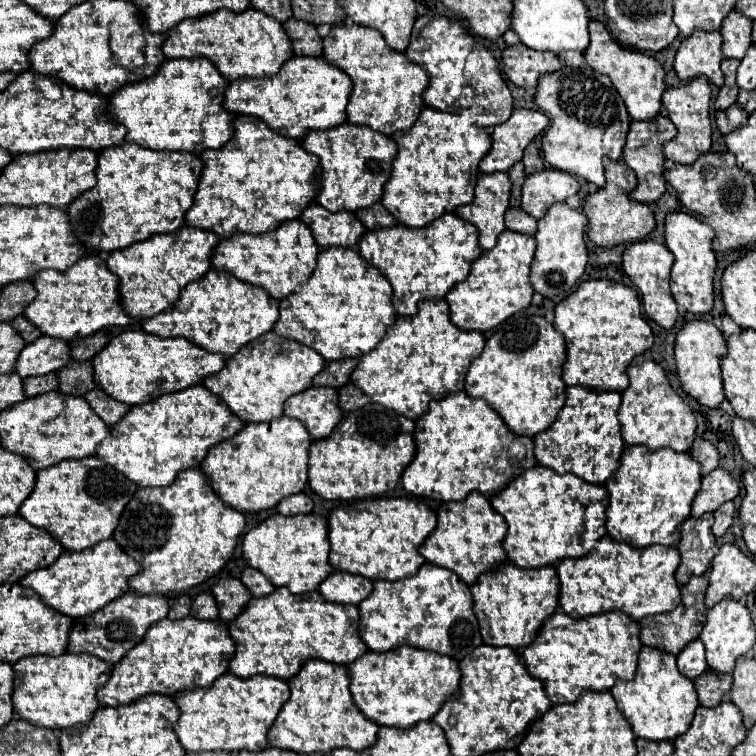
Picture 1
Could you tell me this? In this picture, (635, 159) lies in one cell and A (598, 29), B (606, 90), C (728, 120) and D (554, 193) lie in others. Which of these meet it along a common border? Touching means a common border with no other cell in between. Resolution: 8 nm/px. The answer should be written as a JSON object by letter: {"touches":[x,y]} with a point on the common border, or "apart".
{"A":{"touches":[647,119]},"B":{"touches":[625,140]},"C":"apart","D":"apart"}

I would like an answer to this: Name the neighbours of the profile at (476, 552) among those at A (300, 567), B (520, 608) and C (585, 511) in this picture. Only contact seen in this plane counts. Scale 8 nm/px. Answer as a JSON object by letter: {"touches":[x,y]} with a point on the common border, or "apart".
{"A":"apart","B":{"touches":[488,571]},"C":{"touches":[507,527]}}

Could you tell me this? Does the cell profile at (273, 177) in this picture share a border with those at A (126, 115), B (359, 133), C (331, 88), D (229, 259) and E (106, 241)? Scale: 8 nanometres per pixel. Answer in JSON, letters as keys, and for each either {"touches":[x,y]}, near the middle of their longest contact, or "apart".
{"A":{"touches":[227,141]},"B":{"touches":[320,167]},"C":{"touches":[269,127]},"D":{"touches":[262,233]},"E":{"touches":[196,188]}}

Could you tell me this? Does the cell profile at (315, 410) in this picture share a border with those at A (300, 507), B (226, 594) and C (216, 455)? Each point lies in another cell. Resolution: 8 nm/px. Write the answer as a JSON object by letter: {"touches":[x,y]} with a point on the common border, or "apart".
{"A":"apart","B":"apart","C":{"touches":[302,423]}}

